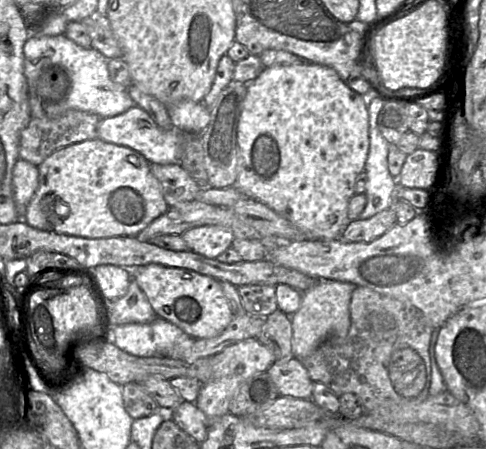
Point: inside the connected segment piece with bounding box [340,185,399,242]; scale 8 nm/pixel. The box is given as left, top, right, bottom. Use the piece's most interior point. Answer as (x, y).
(360, 230)

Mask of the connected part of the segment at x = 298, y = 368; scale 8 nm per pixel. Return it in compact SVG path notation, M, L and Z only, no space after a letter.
M297 358L277 360L266 372L280 395L312 399L314 382L305 366Z

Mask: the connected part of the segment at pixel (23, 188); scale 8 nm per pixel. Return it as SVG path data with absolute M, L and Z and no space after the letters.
M18 159L13 167L13 198L20 218L24 219L27 206L39 185L38 167L26 160Z

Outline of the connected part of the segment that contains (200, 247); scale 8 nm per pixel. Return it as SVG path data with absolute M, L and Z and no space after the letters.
M218 225L194 227L181 236L190 251L210 259L215 259L230 248L235 238L231 230Z

